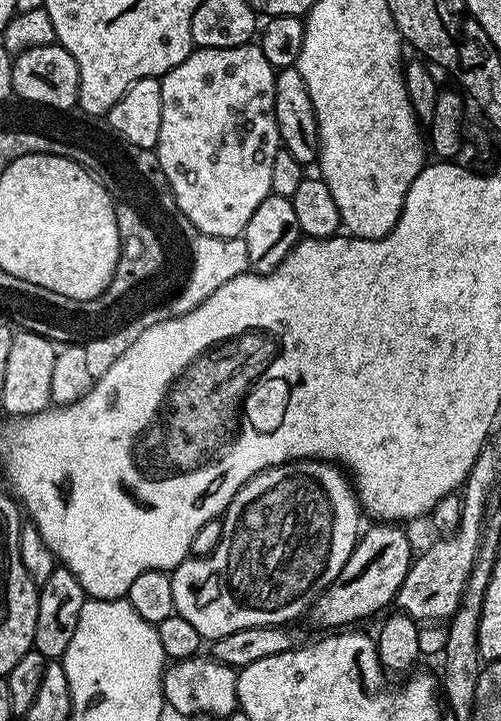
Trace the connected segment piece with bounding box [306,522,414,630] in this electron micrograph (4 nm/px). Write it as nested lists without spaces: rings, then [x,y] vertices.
[[[376,522],[371,525],[373,528],[363,533],[356,541],[356,549],[350,554],[346,566],[338,574],[335,582],[329,586],[324,593],[312,603],[308,609],[307,619],[312,619],[320,630],[344,630],[349,626],[356,626],[359,620],[364,620],[367,616],[372,616],[375,612],[383,613],[387,604],[391,605],[396,599],[398,590],[406,578],[408,569],[412,566],[414,551],[412,544],[408,541],[408,536],[403,532],[401,525],[396,522]]]

